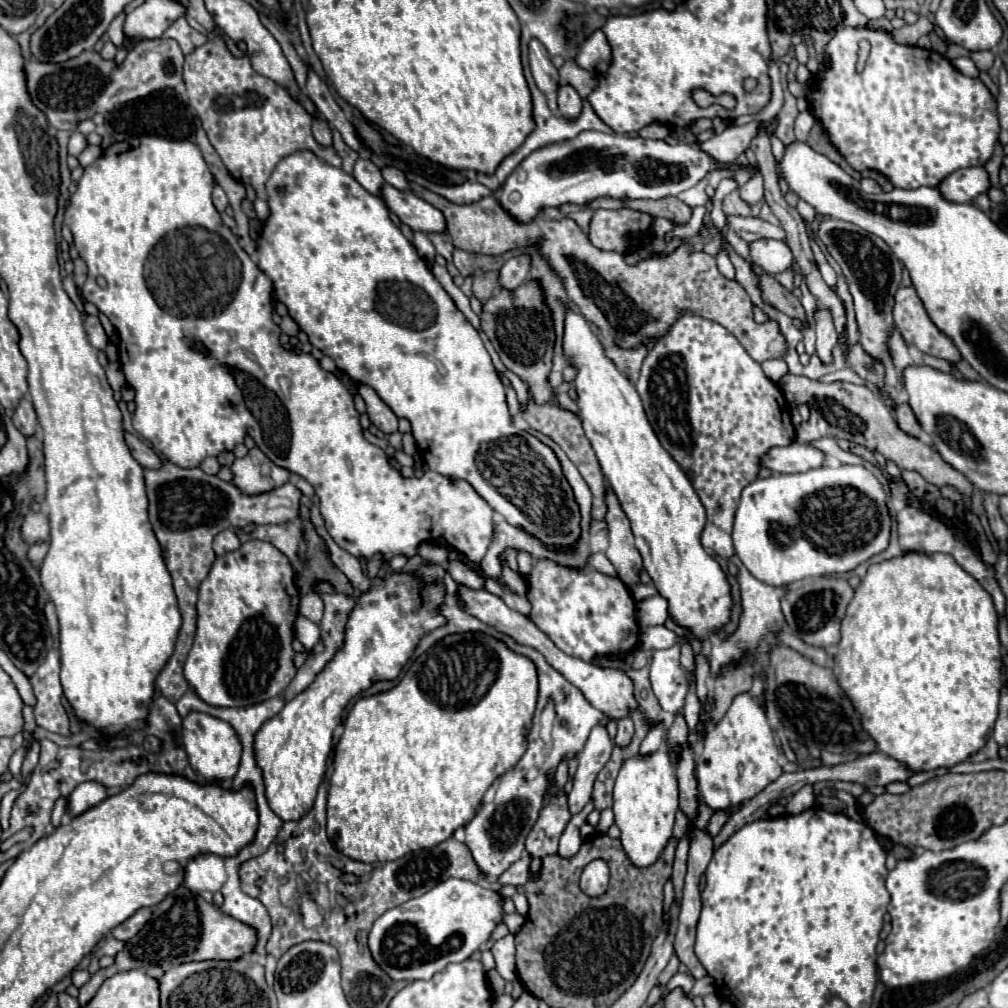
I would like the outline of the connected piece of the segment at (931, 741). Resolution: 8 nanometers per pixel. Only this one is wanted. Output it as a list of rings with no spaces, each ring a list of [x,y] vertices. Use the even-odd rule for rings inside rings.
[[[907,552],[897,558],[885,560],[881,564],[871,564],[865,578],[861,580],[859,588],[855,590],[855,596],[851,604],[847,606],[847,616],[841,622],[841,642],[839,652],[835,656],[833,672],[837,676],[839,686],[843,692],[851,698],[855,704],[855,710],[863,718],[863,728],[875,738],[879,752],[885,752],[887,756],[911,766],[915,772],[927,772],[941,766],[955,766],[963,762],[969,754],[981,750],[985,742],[991,738],[993,724],[997,720],[997,706],[999,706],[999,694],[1003,688],[1003,650],[999,642],[997,632],[997,612],[993,606],[993,598],[983,590],[983,586],[967,574],[953,556],[949,554],[921,554],[921,552]]]

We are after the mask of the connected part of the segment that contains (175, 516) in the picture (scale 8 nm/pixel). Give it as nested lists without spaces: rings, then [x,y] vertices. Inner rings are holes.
[[[163,462],[159,470],[145,470],[145,484],[147,484],[147,496],[149,496],[149,520],[153,526],[153,532],[163,548],[167,570],[173,578],[173,588],[179,600],[179,610],[183,616],[183,626],[179,630],[179,638],[175,644],[175,652],[157,676],[157,688],[169,702],[177,702],[189,688],[183,666],[185,658],[191,650],[189,646],[189,630],[191,640],[195,636],[195,622],[197,622],[197,590],[201,580],[209,574],[215,552],[211,548],[211,542],[217,532],[227,528],[243,528],[247,524],[285,524],[293,522],[299,516],[299,500],[301,490],[287,482],[281,488],[275,488],[265,494],[247,496],[239,488],[235,488],[231,482],[223,482],[217,476],[205,474],[201,468],[181,468],[171,462]]]

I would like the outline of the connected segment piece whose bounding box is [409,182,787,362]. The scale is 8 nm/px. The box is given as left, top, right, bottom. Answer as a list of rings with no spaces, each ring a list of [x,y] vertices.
[[[409,184],[411,192],[419,198],[423,198],[425,202],[429,202],[431,206],[435,206],[437,210],[443,212],[445,222],[447,222],[447,234],[453,240],[455,248],[461,248],[465,252],[473,252],[473,254],[503,254],[507,250],[513,250],[517,246],[525,246],[525,244],[539,244],[543,256],[551,262],[551,266],[559,272],[559,276],[565,282],[565,290],[569,300],[579,308],[579,312],[583,314],[583,318],[597,326],[601,332],[601,338],[607,342],[613,342],[617,346],[623,348],[635,348],[637,344],[641,344],[645,338],[659,338],[663,334],[667,334],[667,330],[673,326],[675,318],[679,318],[681,310],[691,310],[697,316],[709,318],[717,324],[721,324],[723,328],[727,328],[739,342],[741,346],[747,350],[747,354],[755,360],[755,362],[765,362],[769,358],[781,358],[785,354],[785,338],[779,334],[777,322],[771,320],[771,326],[767,324],[757,324],[753,318],[753,304],[747,296],[747,292],[735,282],[735,280],[727,280],[719,270],[717,270],[717,262],[713,256],[703,254],[703,252],[693,252],[687,254],[687,246],[679,246],[675,252],[671,252],[665,260],[653,258],[653,260],[643,260],[635,266],[627,266],[623,256],[619,252],[607,252],[607,250],[599,250],[595,248],[587,234],[577,226],[575,220],[571,218],[563,218],[563,220],[545,220],[543,214],[539,214],[533,222],[529,224],[519,224],[515,222],[493,196],[487,196],[479,202],[473,204],[453,204],[447,198],[421,188],[419,184]]]

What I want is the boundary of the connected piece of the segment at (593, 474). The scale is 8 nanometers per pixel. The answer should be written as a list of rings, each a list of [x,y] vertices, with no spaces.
[[[529,392],[529,400],[527,400],[527,408],[521,412],[523,420],[531,426],[531,430],[537,430],[545,436],[549,436],[555,444],[561,446],[561,450],[569,456],[569,460],[577,466],[577,470],[581,472],[581,476],[585,478],[585,482],[589,484],[591,492],[593,492],[593,508],[591,508],[591,518],[593,520],[603,520],[603,514],[607,512],[607,506],[603,506],[603,472],[601,472],[601,466],[597,462],[597,456],[583,432],[583,424],[581,424],[581,418],[565,408],[561,408],[559,404],[555,404],[553,400],[545,402],[545,404],[537,404],[533,400],[533,394]]]

